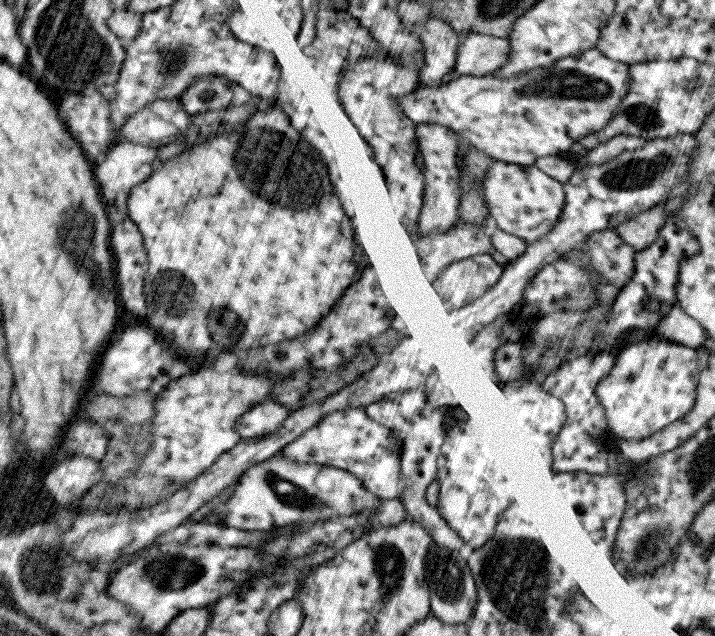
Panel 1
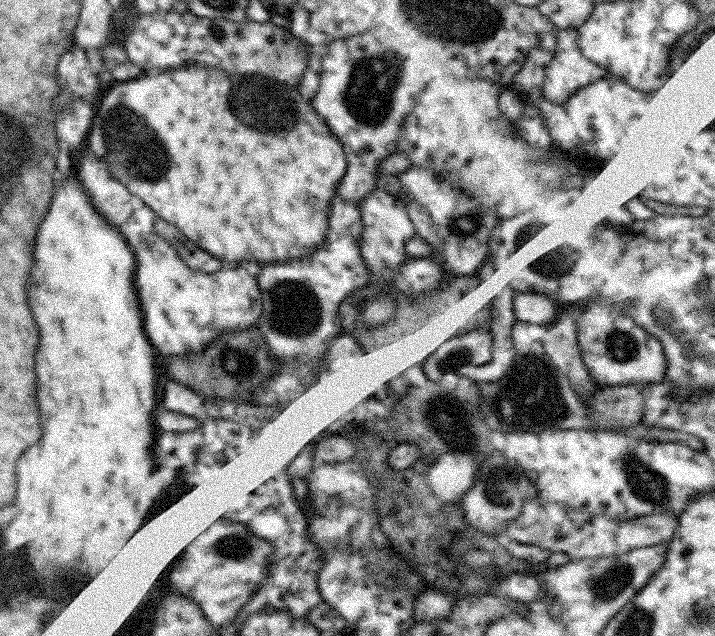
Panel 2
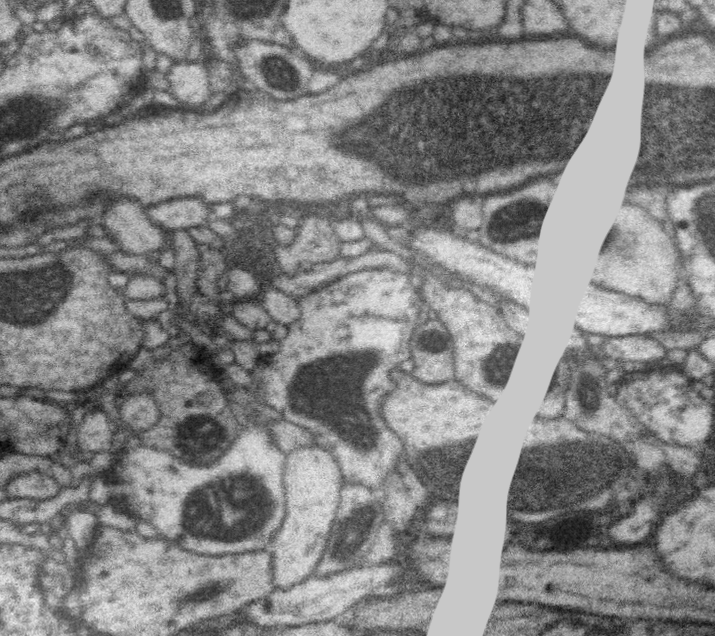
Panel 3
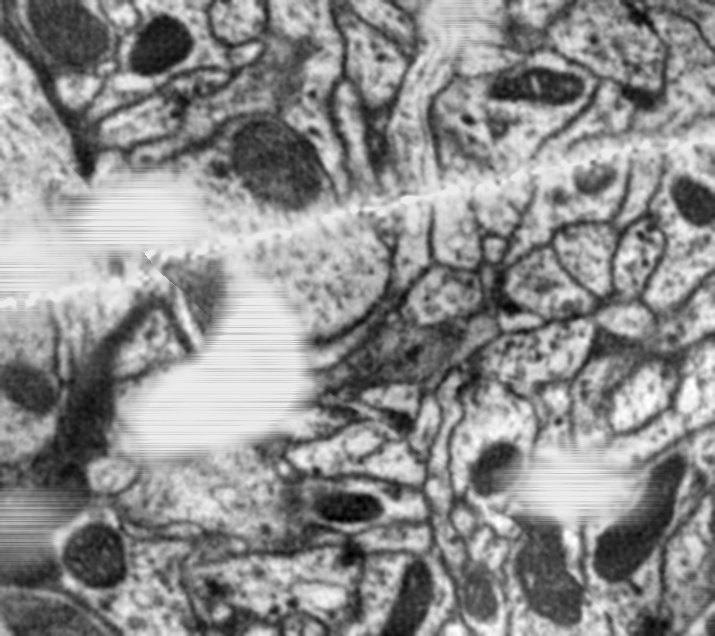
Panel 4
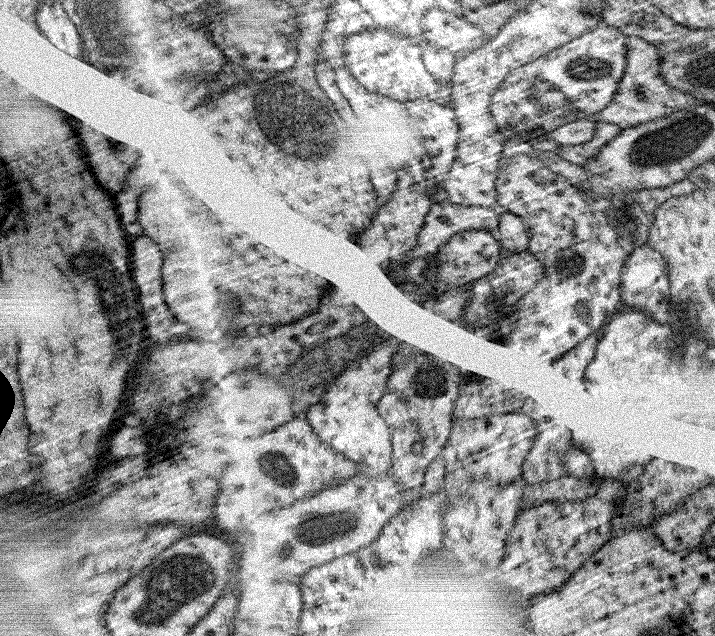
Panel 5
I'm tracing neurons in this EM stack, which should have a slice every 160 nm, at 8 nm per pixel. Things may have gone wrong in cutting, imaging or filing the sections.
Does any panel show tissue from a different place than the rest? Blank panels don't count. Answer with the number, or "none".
3

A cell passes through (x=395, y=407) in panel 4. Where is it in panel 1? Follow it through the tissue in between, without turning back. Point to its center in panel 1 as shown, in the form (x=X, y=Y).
(x=421, y=434)

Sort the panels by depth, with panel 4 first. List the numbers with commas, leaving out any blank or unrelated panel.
4, 1, 5, 2

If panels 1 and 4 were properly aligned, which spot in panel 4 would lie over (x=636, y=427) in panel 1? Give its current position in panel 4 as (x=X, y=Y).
(x=613, y=432)

